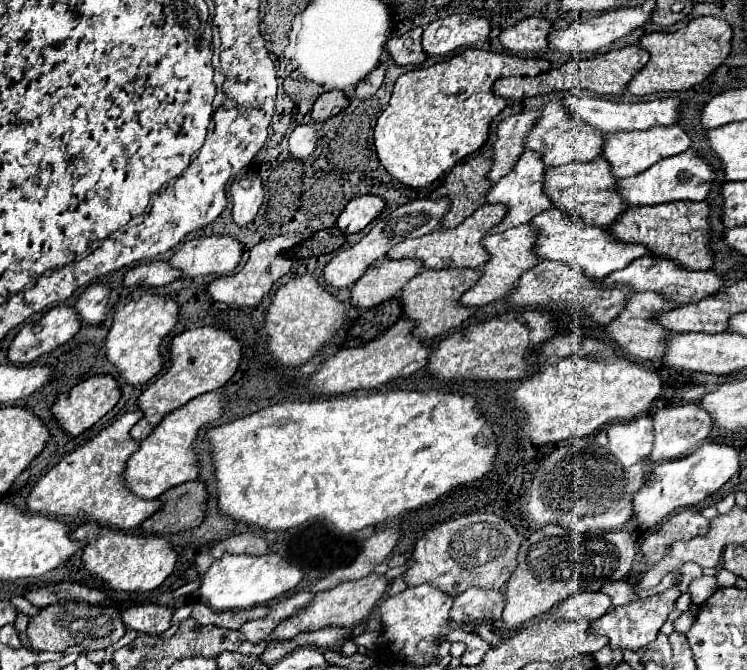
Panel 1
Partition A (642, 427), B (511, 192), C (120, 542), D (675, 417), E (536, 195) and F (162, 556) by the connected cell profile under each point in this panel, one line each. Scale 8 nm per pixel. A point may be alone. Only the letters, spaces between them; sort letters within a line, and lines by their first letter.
A
B E
C F
D

